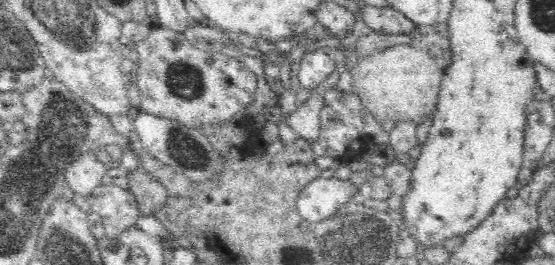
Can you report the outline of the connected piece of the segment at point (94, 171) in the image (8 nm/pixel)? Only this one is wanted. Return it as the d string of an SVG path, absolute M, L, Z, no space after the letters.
M91 151L80 154L73 162L68 163L64 177L73 192L86 197L101 185L106 169L107 164L103 164Z

